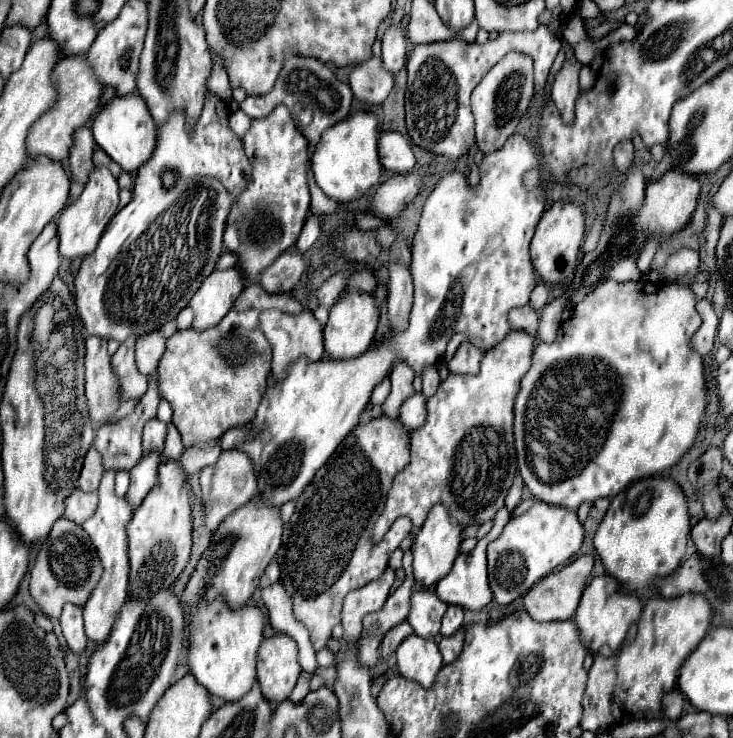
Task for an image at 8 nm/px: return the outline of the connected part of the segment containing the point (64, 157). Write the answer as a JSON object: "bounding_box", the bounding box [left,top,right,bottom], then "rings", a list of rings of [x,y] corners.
{"bounding_box":[26,55,102,161],"rings":[[[74,55],[74,57],[62,57],[52,71],[52,83],[56,87],[56,105],[48,109],[32,127],[26,137],[26,151],[30,159],[36,159],[40,155],[48,157],[50,161],[68,161],[70,147],[74,145],[74,133],[78,127],[82,127],[92,113],[98,107],[102,85],[94,77],[86,57]]]}

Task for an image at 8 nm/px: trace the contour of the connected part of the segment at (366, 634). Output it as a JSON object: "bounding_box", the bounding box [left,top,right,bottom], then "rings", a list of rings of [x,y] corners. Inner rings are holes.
{"bounding_box":[358,549,414,667],"rings":[[[410,549],[404,553],[404,571],[406,571],[404,583],[386,599],[382,609],[368,613],[364,617],[364,629],[362,629],[362,635],[360,635],[360,641],[358,641],[358,663],[362,663],[364,667],[370,667],[378,661],[378,657],[380,657],[378,647],[380,647],[382,637],[394,625],[406,621],[406,617],[408,617],[412,585],[414,585]]]}

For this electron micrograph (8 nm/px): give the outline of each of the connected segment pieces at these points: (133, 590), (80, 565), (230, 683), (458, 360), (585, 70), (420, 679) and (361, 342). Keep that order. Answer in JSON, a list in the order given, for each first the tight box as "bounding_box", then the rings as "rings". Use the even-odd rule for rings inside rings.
[{"bounding_box":[128,457,192,599],"rings":[[[162,457],[160,479],[154,489],[144,497],[142,505],[134,511],[128,523],[128,549],[130,549],[130,599],[148,599],[178,579],[188,563],[192,547],[192,503],[186,473],[178,461]]]},{"bounding_box":[30,517,102,617],"rings":[[[62,517],[54,523],[52,533],[40,547],[40,553],[32,569],[30,593],[34,601],[40,605],[42,613],[46,613],[48,617],[60,617],[64,603],[84,605],[94,587],[98,585],[100,577],[102,577],[102,563],[98,563],[98,553],[94,545],[90,545],[86,531],[74,521]]]},{"bounding_box":[188,599,264,701],"rings":[[[222,599],[202,603],[192,617],[188,667],[200,685],[224,701],[242,699],[256,683],[256,651],[264,639],[264,613],[254,605],[230,609]]]},{"bounding_box":[448,341,482,375],"rings":[[[464,341],[456,355],[450,359],[448,367],[450,373],[464,373],[464,375],[476,375],[480,369],[480,359],[482,359],[482,351],[478,347],[474,347],[470,341]]]},{"bounding_box":[580,65,596,91],"rings":[[[584,65],[580,69],[580,89],[590,91],[594,87],[594,83],[596,83],[596,73],[588,65]]]},{"bounding_box":[396,633,442,687],"rings":[[[412,633],[402,641],[396,651],[398,671],[402,677],[420,683],[422,687],[432,687],[438,671],[442,669],[442,653],[434,639],[424,639]]]},{"bounding_box":[324,293,378,359],"rings":[[[346,293],[330,309],[330,319],[324,327],[324,349],[330,359],[354,359],[370,349],[378,325],[378,307],[370,293]]]}]

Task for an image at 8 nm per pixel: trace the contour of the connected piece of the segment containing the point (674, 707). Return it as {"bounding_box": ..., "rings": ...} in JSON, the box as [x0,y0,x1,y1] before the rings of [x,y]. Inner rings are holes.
{"bounding_box":[662,689,684,719],"rings":[[[674,689],[662,699],[662,709],[668,719],[678,719],[682,713],[682,705],[684,705],[684,695],[678,689]]]}

